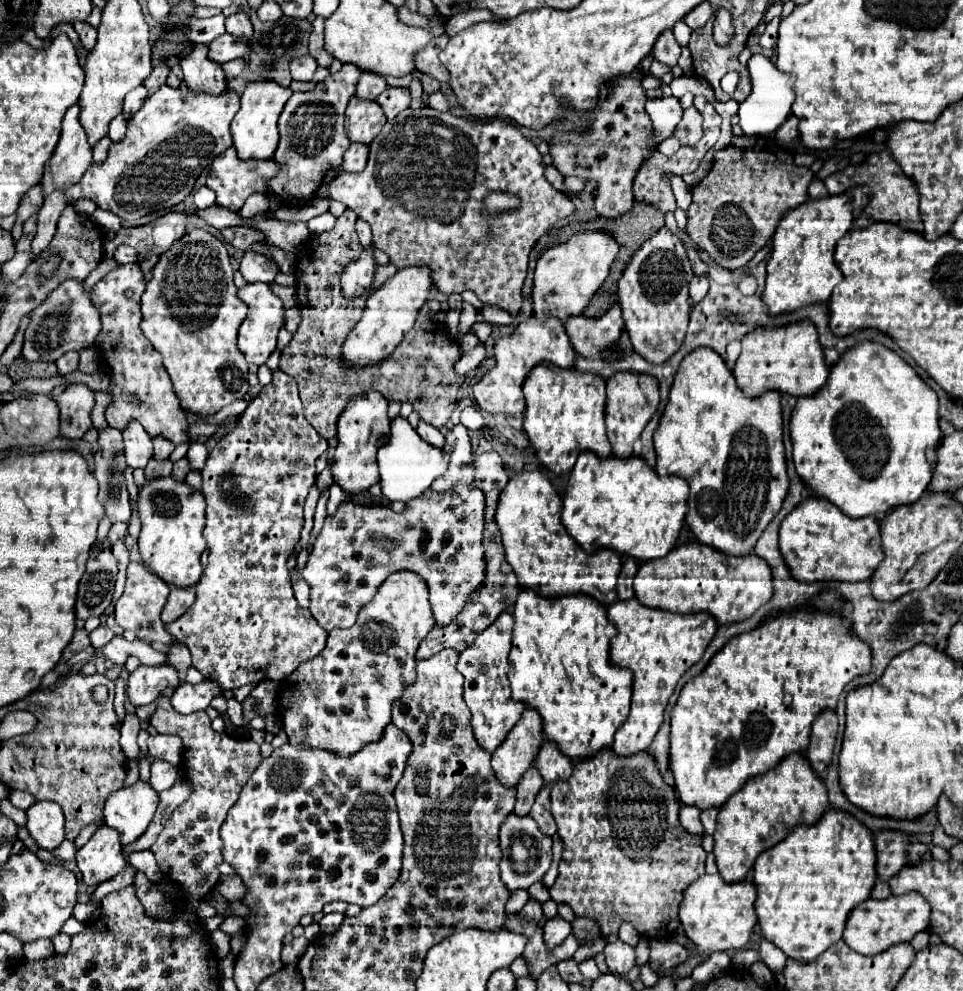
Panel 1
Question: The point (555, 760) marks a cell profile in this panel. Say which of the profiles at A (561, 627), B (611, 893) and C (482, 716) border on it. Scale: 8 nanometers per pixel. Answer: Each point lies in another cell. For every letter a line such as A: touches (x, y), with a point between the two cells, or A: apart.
A: touches (559, 750)
B: touches (567, 778)
C: apart

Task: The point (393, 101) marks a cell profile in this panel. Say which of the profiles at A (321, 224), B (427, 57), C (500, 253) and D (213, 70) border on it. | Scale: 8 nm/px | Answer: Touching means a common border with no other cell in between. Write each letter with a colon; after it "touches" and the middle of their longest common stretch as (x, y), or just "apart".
A: apart
B: apart
C: touches (397, 114)
D: apart

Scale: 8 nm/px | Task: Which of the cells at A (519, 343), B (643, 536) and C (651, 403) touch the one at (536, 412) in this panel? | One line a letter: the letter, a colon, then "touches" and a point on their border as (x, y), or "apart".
A: touches (529, 374)
B: touches (587, 451)
C: touches (604, 418)

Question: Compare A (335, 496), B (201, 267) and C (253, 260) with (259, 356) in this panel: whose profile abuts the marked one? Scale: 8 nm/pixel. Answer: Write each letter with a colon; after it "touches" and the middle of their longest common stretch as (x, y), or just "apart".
A: apart
B: touches (240, 325)
C: touches (260, 282)

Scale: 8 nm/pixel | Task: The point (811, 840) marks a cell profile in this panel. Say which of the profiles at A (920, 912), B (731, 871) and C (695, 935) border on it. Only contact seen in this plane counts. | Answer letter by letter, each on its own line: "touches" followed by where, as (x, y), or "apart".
A: touches (850, 914)
B: touches (769, 847)
C: touches (754, 901)

